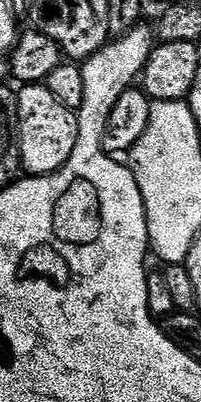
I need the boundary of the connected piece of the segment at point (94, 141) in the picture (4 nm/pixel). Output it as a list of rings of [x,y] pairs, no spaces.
[[[140,26],[131,30],[125,37],[104,46],[101,52],[83,63],[81,71],[84,76],[84,100],[76,114],[77,144],[82,146],[82,150],[99,150],[102,146],[103,134],[107,130],[107,122],[96,122],[96,112],[106,112],[106,108],[114,107],[116,100],[135,83],[143,67],[146,66],[154,42],[151,31],[149,34],[143,28]]]

